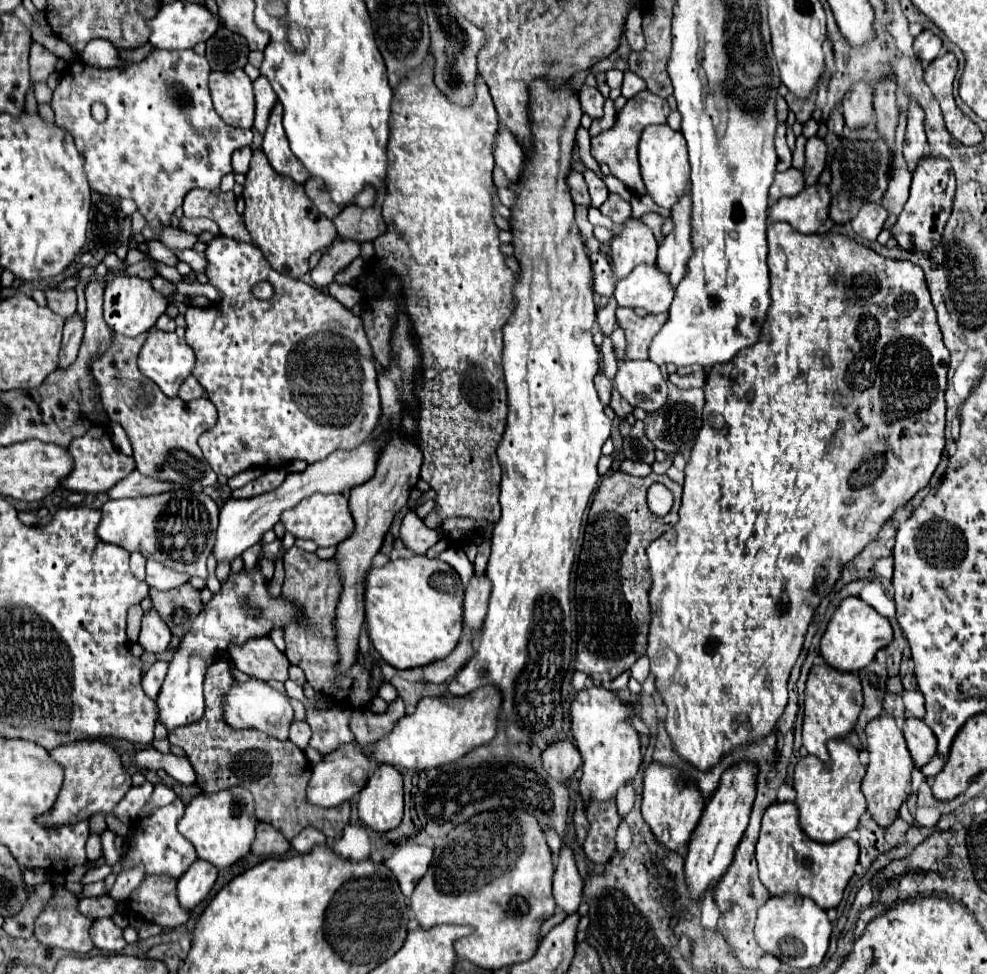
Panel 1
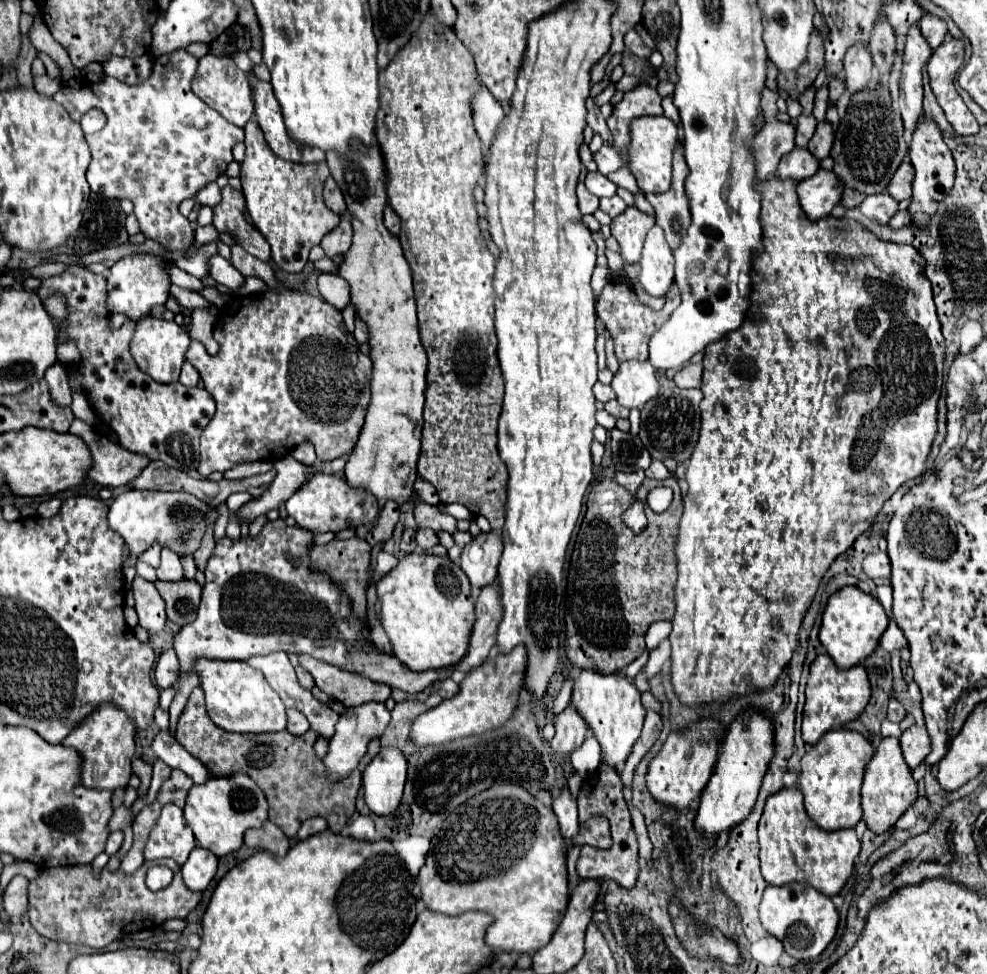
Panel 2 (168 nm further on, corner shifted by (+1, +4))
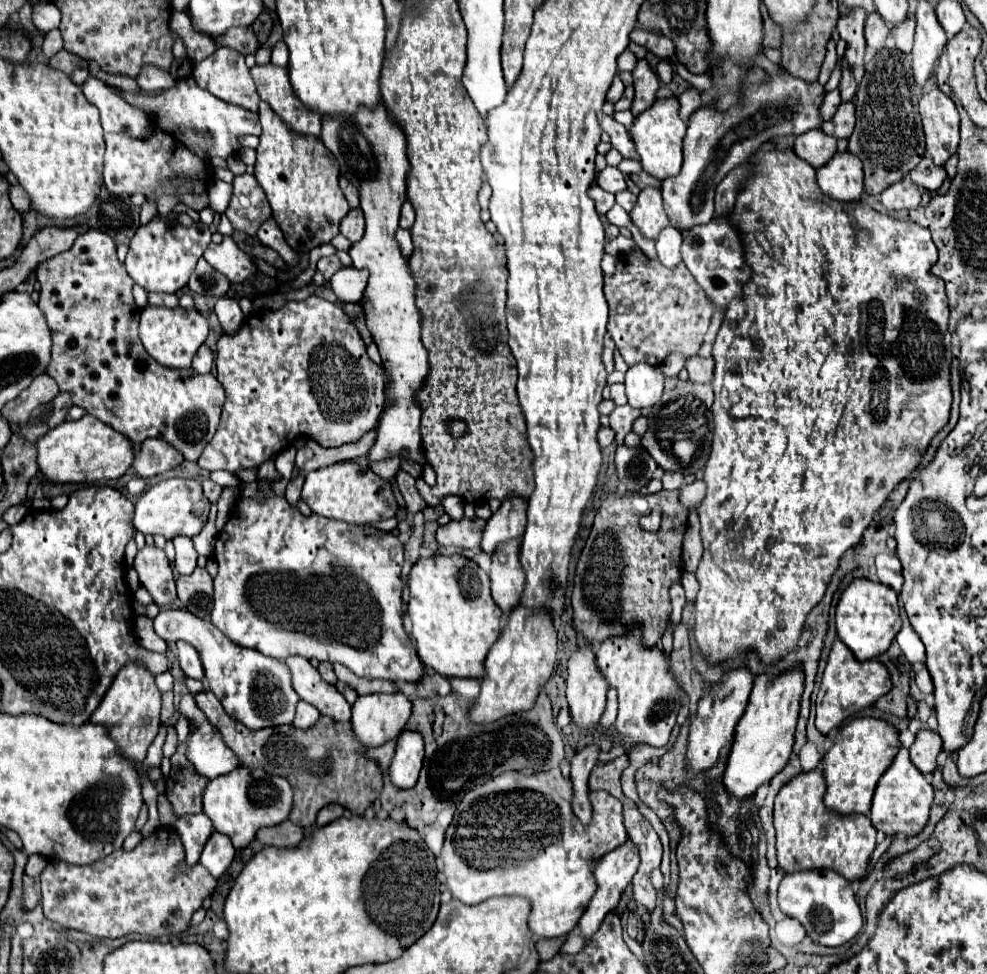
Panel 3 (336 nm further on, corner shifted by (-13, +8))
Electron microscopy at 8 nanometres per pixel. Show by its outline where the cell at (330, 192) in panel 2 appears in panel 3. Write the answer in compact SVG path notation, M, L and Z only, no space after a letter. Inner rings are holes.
M340 177L340 189L342 189L348 205L350 205L352 209L356 209L356 207L358 207L358 191L354 189L354 185L350 185L344 177Z

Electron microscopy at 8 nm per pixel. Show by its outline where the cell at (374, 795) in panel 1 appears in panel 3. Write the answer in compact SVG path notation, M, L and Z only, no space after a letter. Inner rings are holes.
M404 731L398 737L396 753L390 763L390 781L398 789L412 789L418 781L418 773L422 769L424 759L424 741L420 733Z

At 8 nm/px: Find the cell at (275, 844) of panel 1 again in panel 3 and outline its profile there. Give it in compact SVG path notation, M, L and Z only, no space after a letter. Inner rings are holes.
M284 821L276 827L262 827L256 833L256 839L262 845L274 847L296 847L304 837L304 829L292 821Z

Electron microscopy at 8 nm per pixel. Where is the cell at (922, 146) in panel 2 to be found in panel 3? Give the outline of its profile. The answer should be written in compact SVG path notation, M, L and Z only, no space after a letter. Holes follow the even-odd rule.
M932 77L920 99L920 117L926 135L926 155L944 167L946 161L956 155L960 143L960 117L956 105L946 97Z

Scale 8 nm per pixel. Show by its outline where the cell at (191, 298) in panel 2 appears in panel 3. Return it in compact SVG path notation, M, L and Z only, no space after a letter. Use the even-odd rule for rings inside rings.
M220 297L214 305L214 311L216 311L218 321L226 333L236 333L238 325L242 325L242 321L244 321L244 313L236 299Z

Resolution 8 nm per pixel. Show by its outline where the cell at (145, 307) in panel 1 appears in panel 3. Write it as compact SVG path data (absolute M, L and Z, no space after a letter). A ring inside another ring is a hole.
M172 213L166 217L154 217L150 225L140 225L136 229L124 261L126 271L134 283L148 293L176 293L188 283L192 269L196 267L204 249L210 245L210 235L208 225L202 221L192 227L182 227Z

